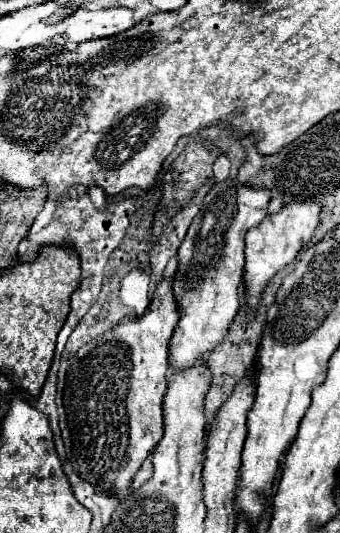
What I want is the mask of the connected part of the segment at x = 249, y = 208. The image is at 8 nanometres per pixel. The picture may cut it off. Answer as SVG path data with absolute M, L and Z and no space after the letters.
M235 180L217 182L205 196L199 214L193 218L183 244L179 246L179 266L173 278L173 296L179 306L179 324L169 340L169 364L173 370L189 370L217 348L237 316L239 284L245 264L245 234L267 216L269 192L241 186Z

